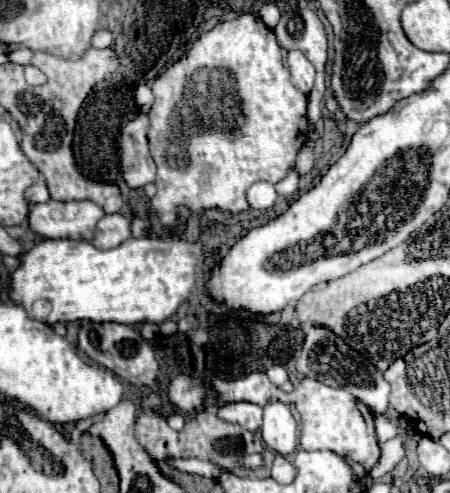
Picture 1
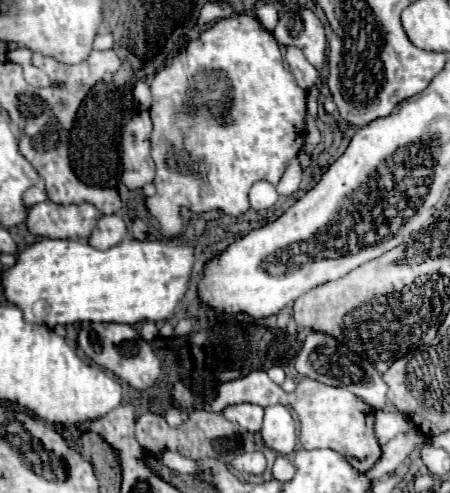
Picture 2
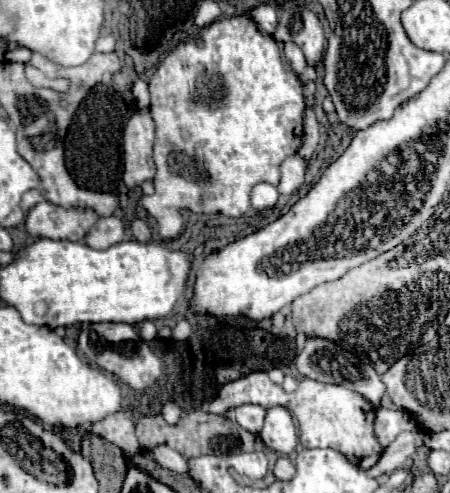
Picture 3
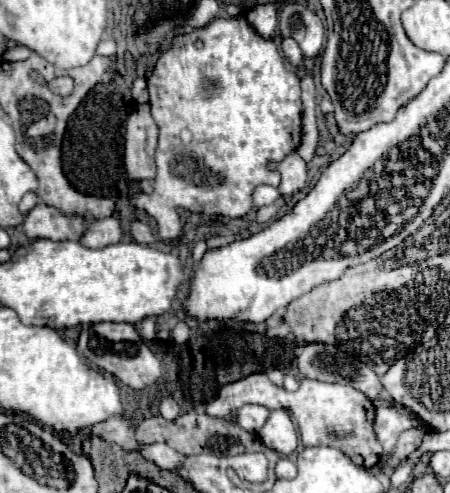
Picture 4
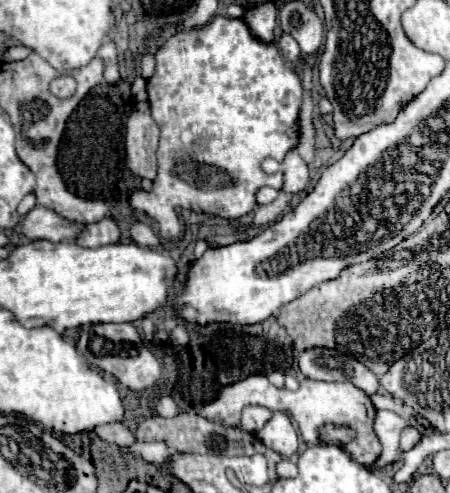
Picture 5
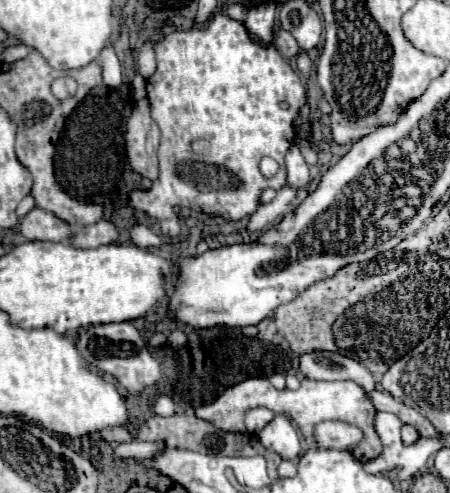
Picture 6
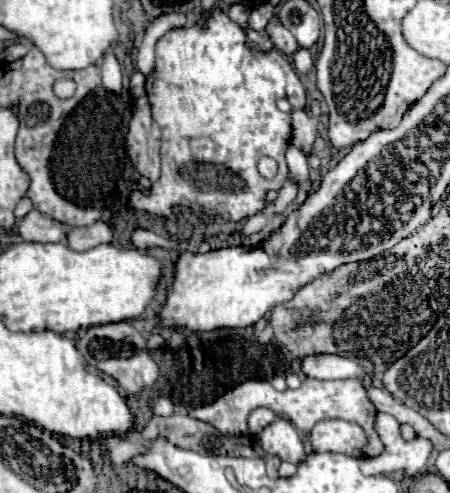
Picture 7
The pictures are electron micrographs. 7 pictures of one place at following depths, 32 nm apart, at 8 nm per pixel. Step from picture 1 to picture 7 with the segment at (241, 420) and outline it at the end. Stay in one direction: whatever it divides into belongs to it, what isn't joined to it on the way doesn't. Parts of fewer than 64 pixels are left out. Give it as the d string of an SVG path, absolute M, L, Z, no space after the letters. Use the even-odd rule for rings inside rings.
M256 408L250 418L248 418L248 426L252 434L260 434L268 424L272 424L276 420L276 414L268 408Z

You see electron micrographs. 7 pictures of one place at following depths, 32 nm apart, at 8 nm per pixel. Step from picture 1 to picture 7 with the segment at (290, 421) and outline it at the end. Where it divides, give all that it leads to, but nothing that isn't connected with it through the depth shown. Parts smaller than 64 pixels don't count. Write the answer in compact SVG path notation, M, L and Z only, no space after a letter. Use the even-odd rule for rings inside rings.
M278 418L276 422L272 422L268 428L264 428L258 434L260 446L264 448L264 452L278 456L284 462L292 462L292 464L300 464L308 458L308 452L304 448L304 442L298 434L298 430L288 422Z

